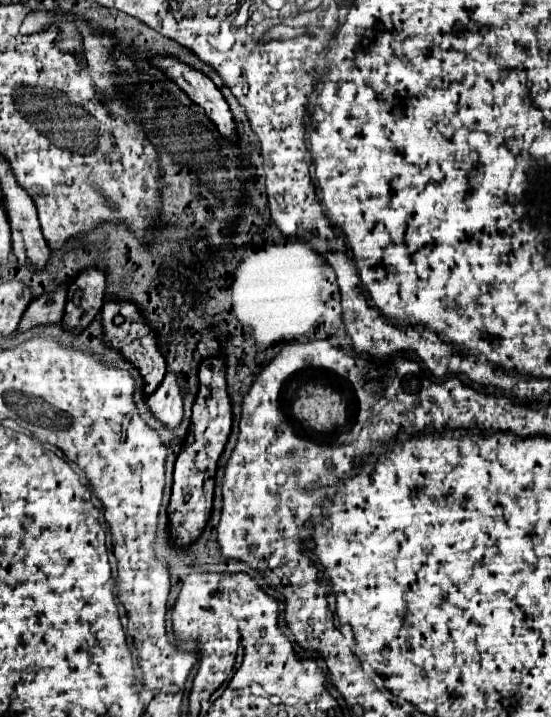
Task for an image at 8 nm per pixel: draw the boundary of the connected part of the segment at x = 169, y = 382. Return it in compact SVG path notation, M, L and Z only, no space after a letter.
M168 372L158 390L148 396L148 408L168 428L176 428L182 422L182 404L184 402L178 376L174 372Z

